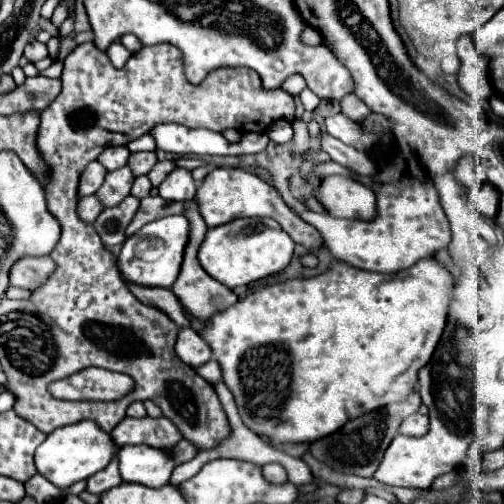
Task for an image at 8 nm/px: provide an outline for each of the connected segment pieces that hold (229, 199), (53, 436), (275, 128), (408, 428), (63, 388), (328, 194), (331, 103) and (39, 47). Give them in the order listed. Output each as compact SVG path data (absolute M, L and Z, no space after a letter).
M215 168L215 170L211 170L197 190L197 202L199 202L201 216L209 228L227 224L227 222L237 220L237 218L269 216L269 218L275 218L283 226L283 230L289 232L289 236L295 242L303 244L309 250L317 248L323 242L319 232L311 224L307 224L299 216L295 216L291 212L291 208L279 196L279 192L269 182L265 182L257 174L251 174L251 172L241 170L241 168Z
M83 420L79 424L69 424L47 434L45 442L35 452L35 466L37 472L45 476L51 484L55 484L61 490L67 490L71 484L87 480L89 476L105 468L111 462L115 448L117 446L107 432L103 432L95 422Z
M284 120L274 122L266 130L267 135L271 141L277 142L277 144L284 144L289 142L294 135L292 124Z
M415 412L407 420L403 420L399 432L405 434L405 436L423 436L423 434L429 432L429 418Z
M83 368L49 386L49 392L61 400L115 402L135 388L135 380L121 372L105 368Z
M347 176L321 178L317 186L317 198L335 218L371 220L375 216L373 190Z
M321 100L319 106L313 110L315 116L323 116L323 118L335 116L337 112L339 112L339 102L337 100Z
M33 40L31 44L27 44L27 48L25 48L25 58L27 58L29 62L39 62L39 60L43 60L45 56L47 56L47 44L37 42L37 40Z

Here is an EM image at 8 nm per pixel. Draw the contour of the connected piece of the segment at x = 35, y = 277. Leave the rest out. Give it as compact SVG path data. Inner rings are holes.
M27 256L23 260L17 260L11 266L9 284L25 288L25 290L33 290L39 284L43 284L53 270L55 270L53 260L49 256L41 256L41 258Z

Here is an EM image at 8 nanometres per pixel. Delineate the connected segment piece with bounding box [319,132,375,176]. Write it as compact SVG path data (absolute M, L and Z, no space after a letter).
M321 134L321 150L327 152L331 156L331 160L339 162L341 166L347 166L347 168L353 168L357 170L359 174L373 174L375 172L375 162L365 154L365 152L359 152L347 144L343 144L341 140L335 140L333 136L329 134Z

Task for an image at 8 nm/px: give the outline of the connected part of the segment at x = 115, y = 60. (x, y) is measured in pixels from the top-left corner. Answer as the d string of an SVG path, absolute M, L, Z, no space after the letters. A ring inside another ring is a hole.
M115 41L109 46L107 54L116 68L122 68L132 55L119 41Z

